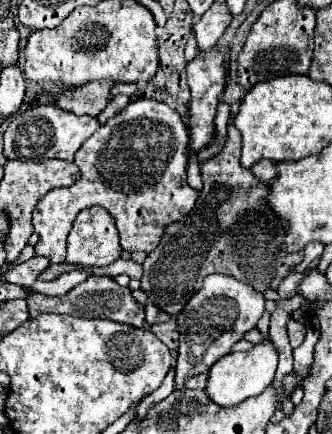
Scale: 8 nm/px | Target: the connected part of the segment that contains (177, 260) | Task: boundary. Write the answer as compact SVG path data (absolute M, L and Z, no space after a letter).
M230 116L224 148L200 164L204 188L198 194L196 208L176 224L166 226L158 248L152 250L144 262L140 290L148 294L154 306L170 316L180 314L184 304L202 288L208 274L230 272L232 278L264 294L266 290L276 290L294 266L302 262L302 254L284 248L284 234L288 228L284 220L272 214L266 202L270 184L242 168L240 150L242 136Z

